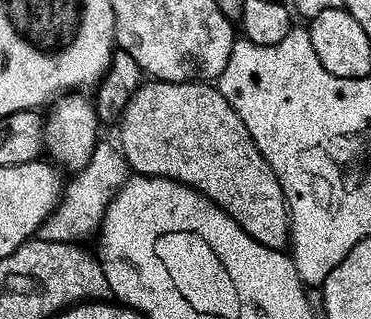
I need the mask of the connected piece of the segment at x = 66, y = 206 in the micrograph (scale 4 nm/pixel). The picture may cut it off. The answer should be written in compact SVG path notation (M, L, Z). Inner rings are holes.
M98 143L94 147L94 155L86 163L86 167L75 174L72 182L63 186L60 200L56 202L56 208L52 214L40 224L38 230L39 240L50 243L70 243L79 245L87 242L87 237L97 236L100 224L104 222L104 216L108 205L116 198L117 191L128 180L130 170L124 154L115 144L104 145Z

